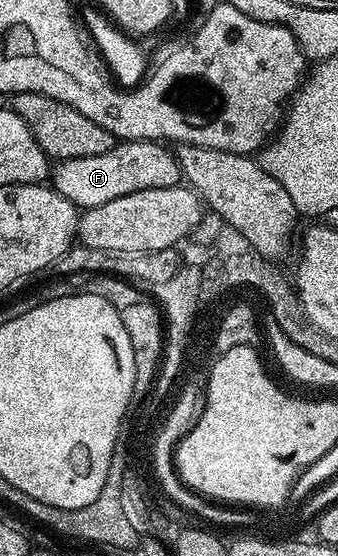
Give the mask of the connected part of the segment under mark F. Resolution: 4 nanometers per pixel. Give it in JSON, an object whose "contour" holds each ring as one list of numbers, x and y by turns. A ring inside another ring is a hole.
{"contour":[[122,141,104,151,104,155,59,161,52,169,52,187,82,211,100,207,100,203,112,203,112,199,132,195,132,191,172,187,183,180,182,169,177,156,166,149,169,148,157,141]]}

